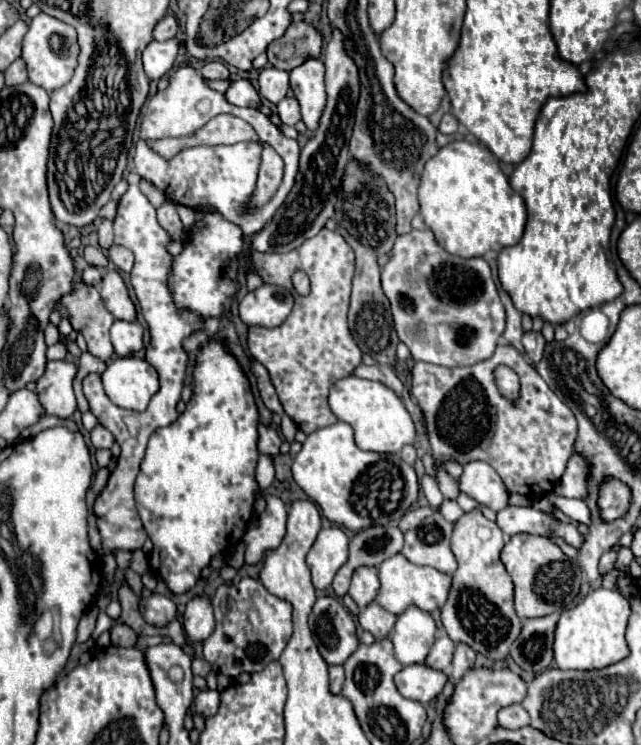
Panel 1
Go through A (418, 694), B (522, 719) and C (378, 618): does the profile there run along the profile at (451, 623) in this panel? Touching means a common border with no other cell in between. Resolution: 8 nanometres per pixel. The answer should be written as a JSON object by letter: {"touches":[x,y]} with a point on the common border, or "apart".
{"A":"apart","B":"apart","C":"apart"}

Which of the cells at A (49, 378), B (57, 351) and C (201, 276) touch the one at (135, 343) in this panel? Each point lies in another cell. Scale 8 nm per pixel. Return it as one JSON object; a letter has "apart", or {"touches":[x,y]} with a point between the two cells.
{"A":"apart","B":"apart","C":"apart"}

